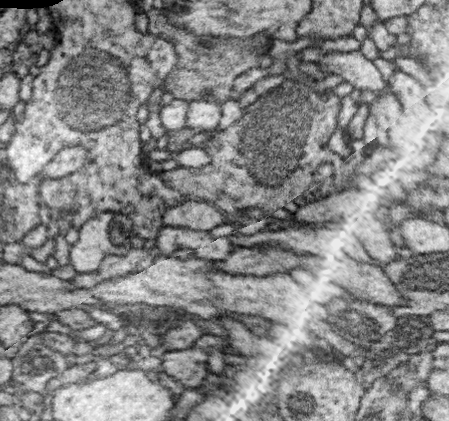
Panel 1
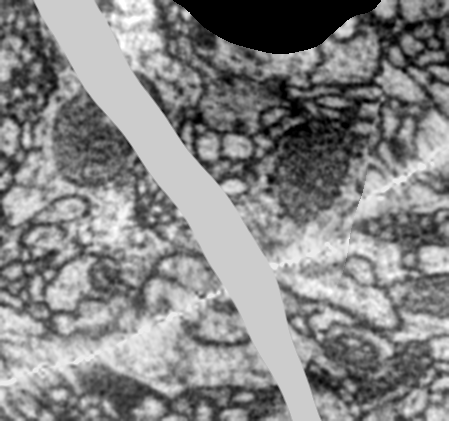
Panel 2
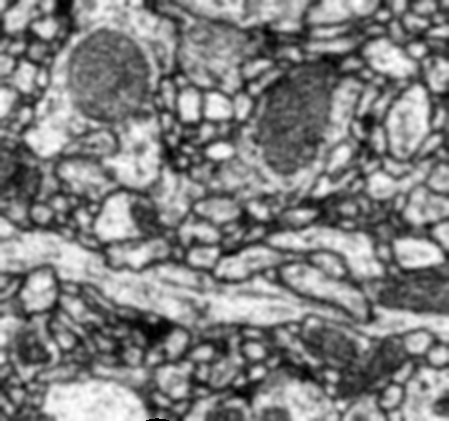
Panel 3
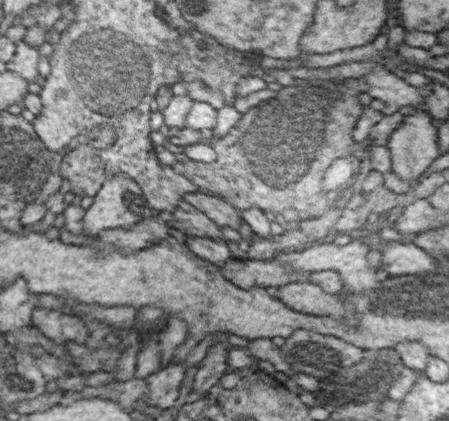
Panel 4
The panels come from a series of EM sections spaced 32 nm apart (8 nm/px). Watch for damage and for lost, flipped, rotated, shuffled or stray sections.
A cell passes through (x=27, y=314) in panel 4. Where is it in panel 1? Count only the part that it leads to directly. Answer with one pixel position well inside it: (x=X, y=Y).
(x=11, y=324)

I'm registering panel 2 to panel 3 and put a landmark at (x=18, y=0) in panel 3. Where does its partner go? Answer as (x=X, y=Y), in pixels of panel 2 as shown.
(x=0, y=47)

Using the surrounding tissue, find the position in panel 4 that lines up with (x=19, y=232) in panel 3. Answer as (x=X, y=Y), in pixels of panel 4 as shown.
(x=1, y=232)

